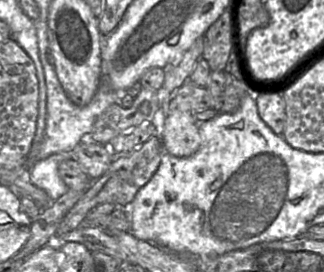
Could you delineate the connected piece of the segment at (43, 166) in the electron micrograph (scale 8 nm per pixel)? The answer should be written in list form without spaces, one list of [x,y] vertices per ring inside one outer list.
[[[56,153],[28,166],[31,182],[44,190],[52,201],[61,197],[69,189],[59,176],[58,166],[63,160],[71,157],[72,153]]]

